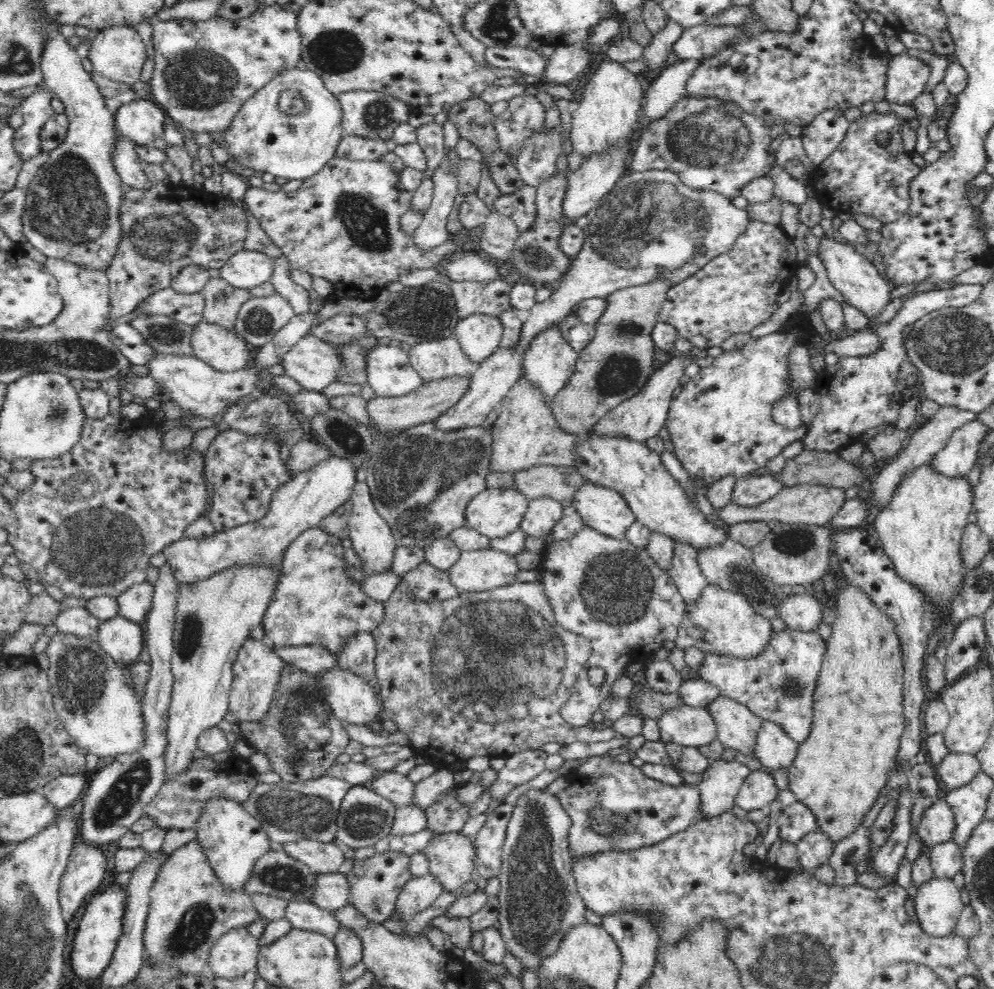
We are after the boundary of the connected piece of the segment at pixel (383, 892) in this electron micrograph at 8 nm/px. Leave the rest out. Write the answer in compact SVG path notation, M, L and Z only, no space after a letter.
M381 852L356 862L346 874L350 883L350 905L358 909L366 919L382 924L395 914L397 898L404 885L412 878L409 871L410 856L402 852Z

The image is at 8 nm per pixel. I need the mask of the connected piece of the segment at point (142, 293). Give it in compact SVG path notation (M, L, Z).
M151 182L148 191L126 188L125 200L121 207L122 243L119 254L106 270L109 278L111 314L105 330L111 330L122 317L131 315L138 303L153 292L170 287L172 280L186 265L200 265L208 270L220 269L232 256L241 252L248 232L245 208L243 204L238 204L223 193L209 195L202 187Z

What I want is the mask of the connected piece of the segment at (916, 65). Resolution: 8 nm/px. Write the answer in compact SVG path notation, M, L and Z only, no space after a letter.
M904 53L889 60L885 99L889 103L908 104L925 91L932 70L926 62Z

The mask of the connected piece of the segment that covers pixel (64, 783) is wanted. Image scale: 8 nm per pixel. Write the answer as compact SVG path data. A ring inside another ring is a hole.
M88 775L59 776L39 791L57 810L68 809L80 798L84 788L88 786L88 781Z

